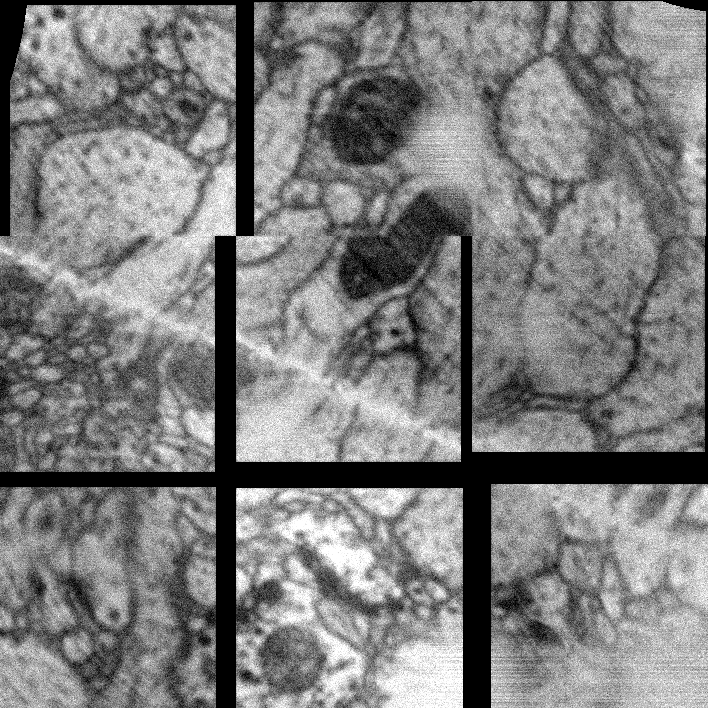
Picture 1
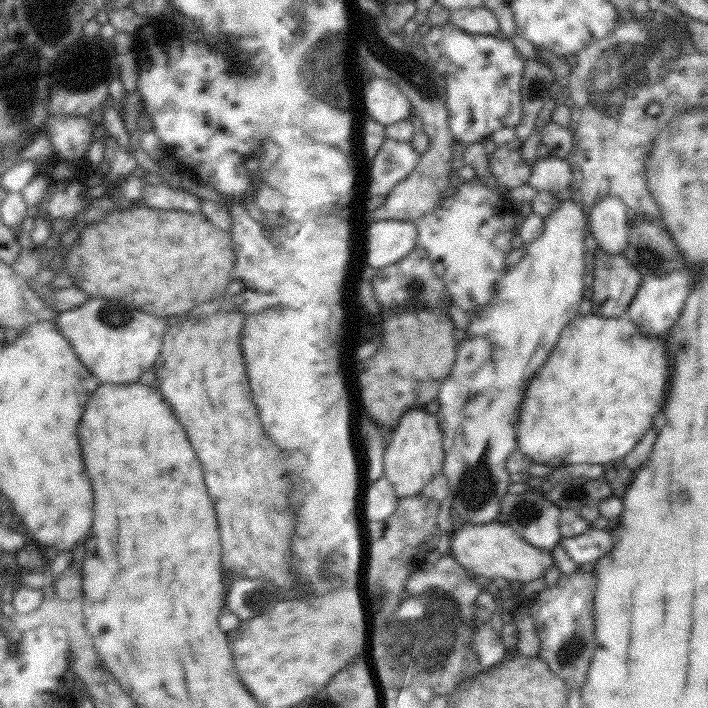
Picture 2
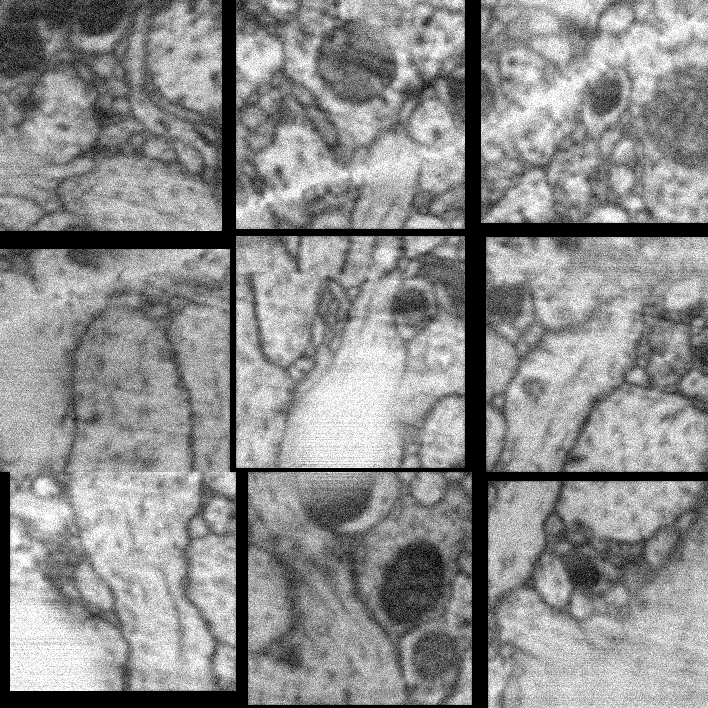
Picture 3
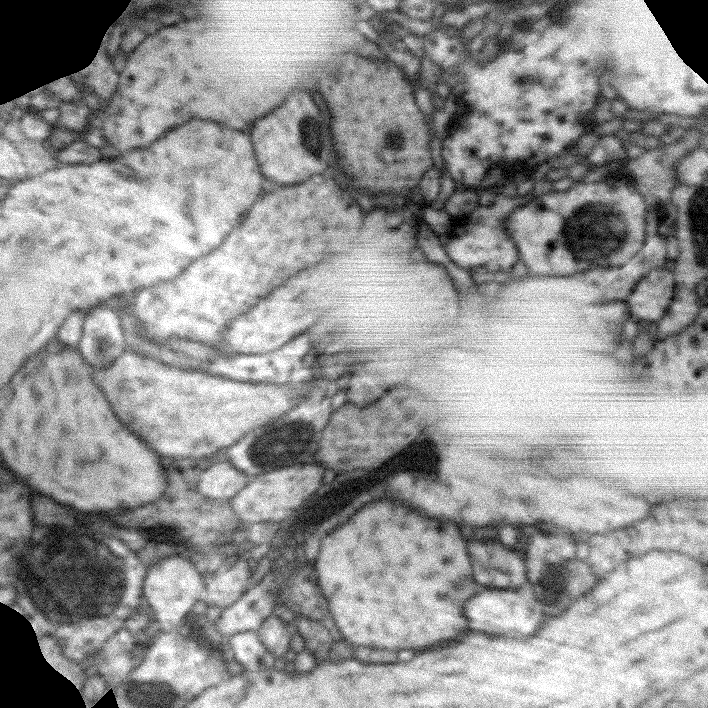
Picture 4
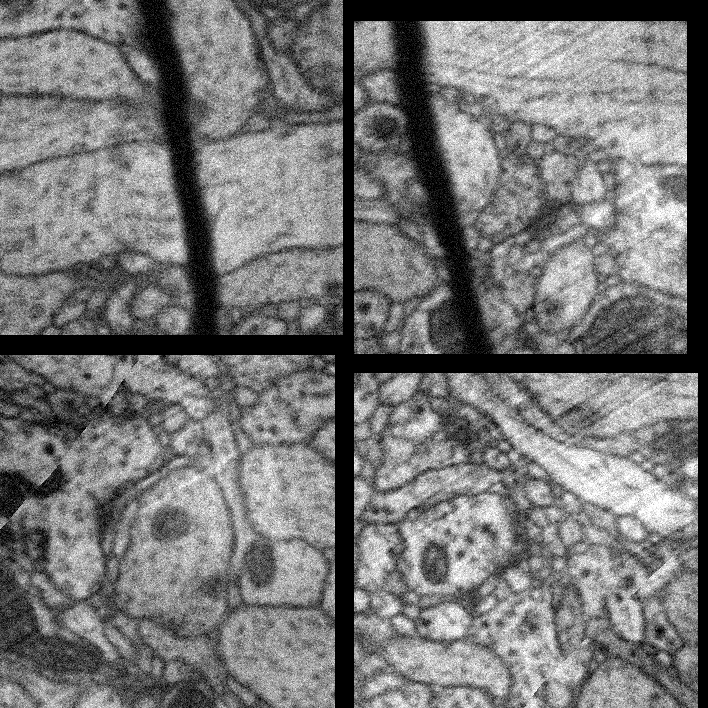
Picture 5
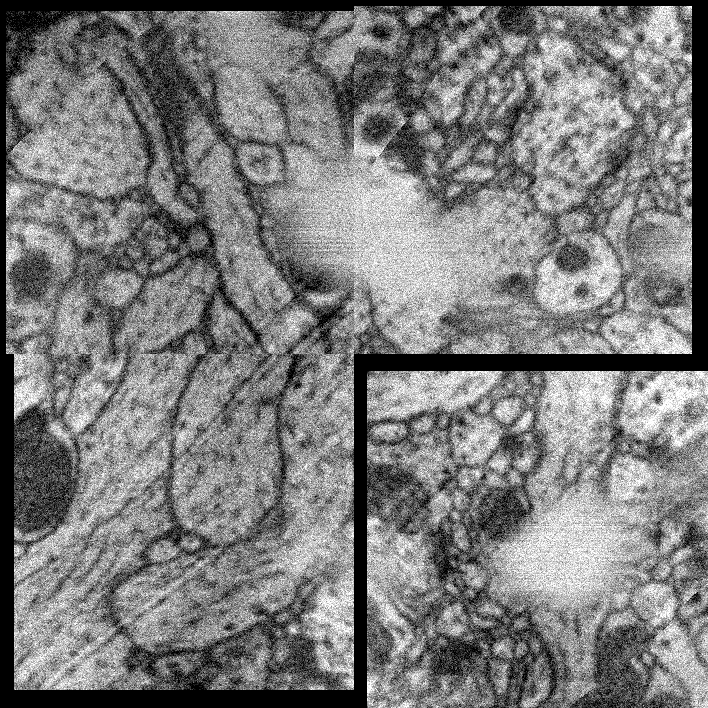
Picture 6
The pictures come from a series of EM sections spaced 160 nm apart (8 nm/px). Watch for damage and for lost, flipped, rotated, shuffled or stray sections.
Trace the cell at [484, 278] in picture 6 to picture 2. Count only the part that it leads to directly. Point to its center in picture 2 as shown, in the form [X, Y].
[164, 261]

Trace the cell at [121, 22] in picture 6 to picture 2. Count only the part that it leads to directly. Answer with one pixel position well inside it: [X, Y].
[533, 517]

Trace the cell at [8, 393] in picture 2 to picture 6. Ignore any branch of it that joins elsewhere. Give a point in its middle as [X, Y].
[182, 604]

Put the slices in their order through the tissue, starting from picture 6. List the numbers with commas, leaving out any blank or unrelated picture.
6, 1, 3, 2, 4, 5

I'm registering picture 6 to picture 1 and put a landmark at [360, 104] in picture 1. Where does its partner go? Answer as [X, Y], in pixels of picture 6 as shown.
[311, 270]

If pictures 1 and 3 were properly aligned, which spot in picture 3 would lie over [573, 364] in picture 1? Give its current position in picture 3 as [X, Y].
[127, 356]

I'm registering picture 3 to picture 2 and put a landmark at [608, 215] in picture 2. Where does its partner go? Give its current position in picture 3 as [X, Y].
[681, 303]

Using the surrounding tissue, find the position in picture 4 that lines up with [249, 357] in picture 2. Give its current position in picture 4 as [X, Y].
[318, 262]

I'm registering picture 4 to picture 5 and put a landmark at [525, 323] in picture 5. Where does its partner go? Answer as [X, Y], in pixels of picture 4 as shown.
[178, 536]

